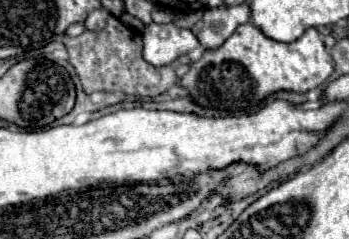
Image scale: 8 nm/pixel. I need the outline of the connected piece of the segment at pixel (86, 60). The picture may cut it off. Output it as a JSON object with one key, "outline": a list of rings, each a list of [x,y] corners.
{"outline":[[[109,16],[107,26],[101,34],[81,34],[77,38],[63,36],[63,44],[69,52],[69,64],[75,68],[85,94],[105,90],[105,92],[123,92],[131,96],[159,96],[171,86],[177,84],[175,66],[151,66],[141,56],[141,34],[125,26],[119,18]]]}

